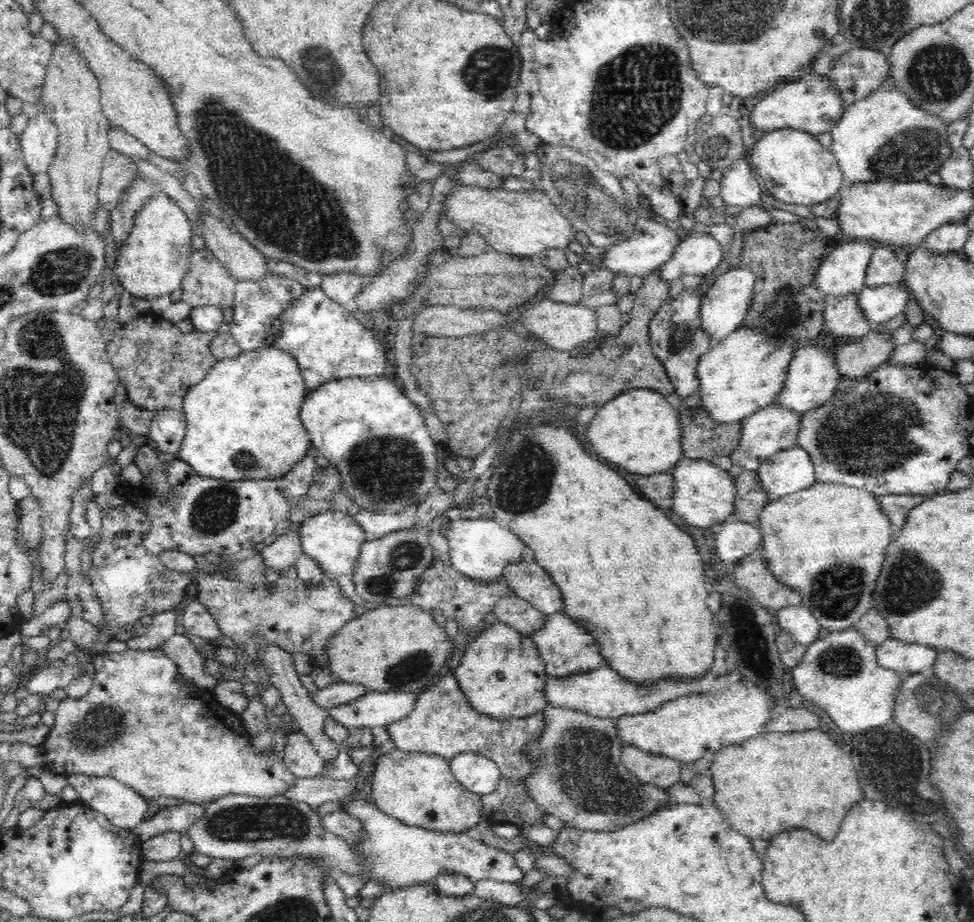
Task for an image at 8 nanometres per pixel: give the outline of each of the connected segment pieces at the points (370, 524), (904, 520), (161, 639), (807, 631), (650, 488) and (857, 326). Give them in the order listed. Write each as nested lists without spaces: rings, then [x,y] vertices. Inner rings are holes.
[[[416,506],[405,509],[400,514],[374,514],[370,510],[354,510],[355,517],[368,531],[368,539],[379,537],[392,529],[409,527],[414,522]]]
[[[888,494],[880,496],[880,501],[883,502],[884,509],[887,510],[888,517],[892,517],[892,526],[895,534],[900,534],[900,531],[910,520],[910,512],[924,504],[926,500],[930,500],[932,496],[923,494]]]
[[[164,611],[153,616],[153,623],[147,627],[145,634],[138,634],[126,641],[128,649],[153,650],[160,648],[178,628],[178,611]]]
[[[804,605],[778,609],[777,620],[783,630],[792,633],[798,644],[814,644],[823,627]]]
[[[672,472],[652,475],[631,473],[629,475],[630,482],[634,484],[636,490],[665,511],[670,510],[676,498],[676,490],[678,490],[678,481]]]
[[[859,291],[852,294],[829,294],[825,318],[826,329],[835,337],[862,337],[869,334],[874,326],[861,306],[863,296]]]

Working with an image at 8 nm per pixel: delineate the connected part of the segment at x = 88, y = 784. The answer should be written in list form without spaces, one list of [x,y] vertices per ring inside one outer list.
[[[70,774],[67,776],[67,780],[80,795],[81,804],[106,814],[110,821],[115,825],[121,826],[121,828],[136,828],[136,826],[144,821],[146,812],[150,810],[149,800],[144,795],[139,794],[132,786],[119,782],[116,778],[88,774]]]

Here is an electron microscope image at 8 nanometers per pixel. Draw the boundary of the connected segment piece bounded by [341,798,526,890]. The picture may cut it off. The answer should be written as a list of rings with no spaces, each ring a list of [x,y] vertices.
[[[348,798],[348,800],[343,802],[341,809],[360,817],[366,823],[371,838],[366,845],[356,845],[354,847],[358,847],[360,852],[364,853],[368,859],[372,859],[372,863],[376,863],[376,870],[374,870],[372,880],[384,882],[384,890],[403,887],[414,882],[434,880],[438,873],[444,871],[466,873],[474,882],[483,878],[492,878],[502,882],[511,882],[512,884],[524,884],[524,880],[526,880],[526,872],[518,866],[512,853],[496,848],[496,846],[490,846],[490,844],[486,844],[483,841],[475,841],[465,833],[454,835],[453,833],[438,833],[417,827],[408,827],[386,815],[378,808],[364,802],[364,800]]]

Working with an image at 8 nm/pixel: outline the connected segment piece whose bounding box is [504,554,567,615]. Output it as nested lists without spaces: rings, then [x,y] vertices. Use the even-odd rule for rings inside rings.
[[[530,554],[520,565],[512,566],[504,578],[512,583],[520,598],[532,603],[532,606],[544,614],[564,613],[564,610],[567,610],[562,587],[536,561],[536,555]]]

